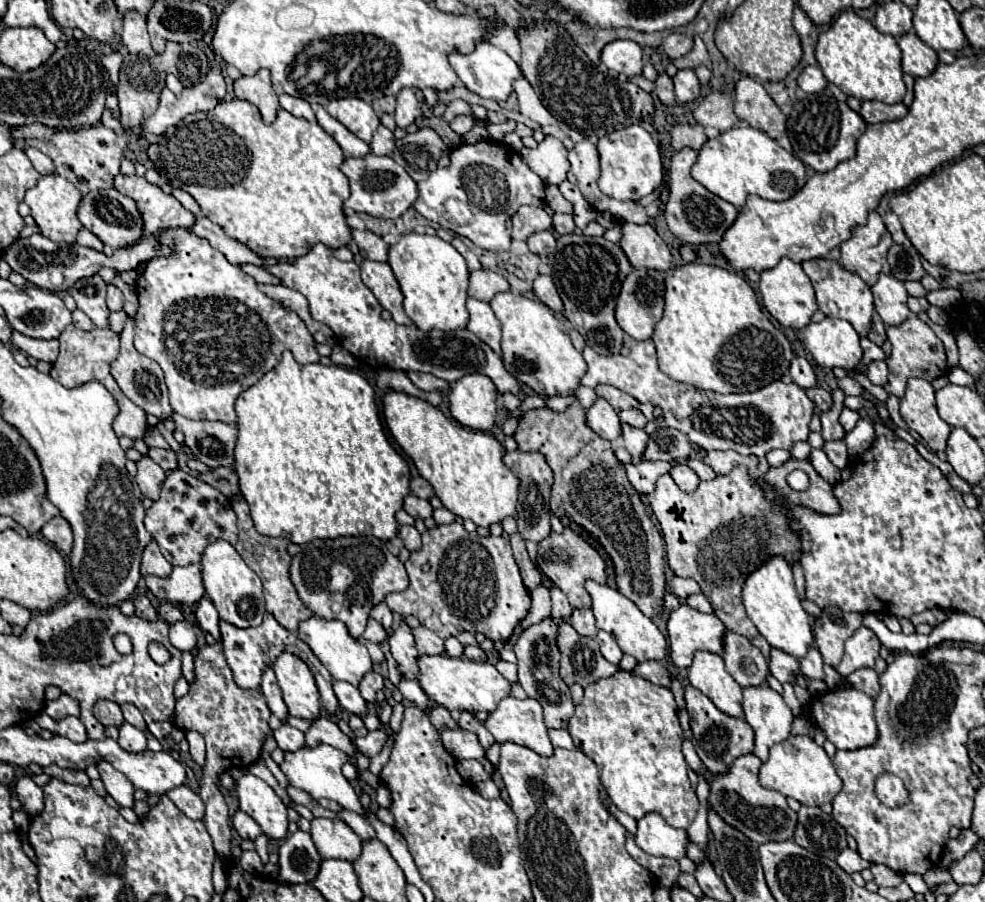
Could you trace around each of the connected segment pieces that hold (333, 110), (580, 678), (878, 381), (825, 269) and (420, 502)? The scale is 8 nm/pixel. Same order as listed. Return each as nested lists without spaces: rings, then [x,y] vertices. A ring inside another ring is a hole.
[[[356,97],[334,99],[326,105],[326,111],[366,143],[370,143],[372,133],[380,125],[380,119],[374,109]]]
[[[566,621],[558,623],[558,649],[562,653],[560,677],[568,685],[580,683],[588,687],[592,681],[610,677],[618,671],[616,665],[602,657],[596,639],[578,635]]]
[[[874,361],[868,365],[868,371],[866,371],[866,377],[874,383],[874,385],[880,385],[880,387],[886,387],[888,383],[888,367],[884,361]]]
[[[828,259],[804,261],[802,267],[804,267],[804,273],[810,277],[810,281],[814,285],[820,311],[824,311],[824,315],[828,315],[828,317],[846,319],[856,329],[856,333],[860,337],[866,337],[868,331],[870,331],[872,313],[874,313],[874,301],[872,301],[870,287],[858,275],[846,271],[844,267],[840,267],[834,261],[828,261]]]
[[[408,495],[406,499],[404,499],[404,511],[408,513],[408,515],[412,515],[414,519],[416,517],[420,517],[420,519],[428,519],[428,517],[432,517],[432,505],[428,503],[428,501],[424,501],[424,499],[418,499],[416,495]]]

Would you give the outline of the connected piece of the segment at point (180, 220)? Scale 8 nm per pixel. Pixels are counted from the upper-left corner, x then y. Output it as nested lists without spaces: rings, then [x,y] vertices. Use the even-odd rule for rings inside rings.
[[[118,173],[114,177],[114,189],[134,199],[144,219],[142,239],[166,227],[192,227],[196,223],[196,215],[184,209],[176,197],[164,193],[158,185],[148,183],[146,177]]]

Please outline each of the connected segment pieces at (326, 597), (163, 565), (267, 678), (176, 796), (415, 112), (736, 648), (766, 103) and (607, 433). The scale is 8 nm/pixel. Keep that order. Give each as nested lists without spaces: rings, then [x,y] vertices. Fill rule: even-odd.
[[[338,537],[338,539],[316,539],[302,547],[302,553],[298,553],[292,559],[290,565],[290,579],[300,595],[300,599],[322,619],[338,619],[346,623],[352,637],[360,637],[364,633],[368,613],[374,605],[384,601],[388,593],[404,591],[408,587],[408,575],[404,569],[404,563],[394,557],[386,545],[376,537]]]
[[[150,541],[148,547],[144,549],[142,555],[142,567],[140,567],[142,575],[156,575],[156,577],[166,577],[172,571],[172,565],[164,559],[164,555],[160,553],[158,543]]]
[[[272,667],[266,669],[266,673],[264,673],[264,677],[262,677],[260,689],[262,689],[264,697],[266,697],[266,703],[268,703],[270,711],[272,711],[282,723],[286,723],[286,721],[288,721],[288,707],[286,707],[286,703],[284,703],[284,699],[282,699],[282,691],[280,691],[280,687],[278,687],[278,683],[276,683],[276,675],[274,675]]]
[[[186,785],[170,789],[166,795],[168,795],[168,799],[170,799],[186,817],[190,817],[190,819],[202,819],[202,817],[204,817],[204,803],[202,803],[202,799],[200,799],[192,789],[188,789]]]
[[[402,89],[396,99],[396,113],[394,113],[396,125],[406,129],[420,115],[422,115],[422,107],[420,107],[420,101],[416,99],[416,95],[410,89]]]
[[[726,631],[722,657],[726,663],[726,671],[742,689],[766,685],[766,677],[770,673],[768,663],[760,649],[750,643],[750,639],[736,635],[734,631]]]
[[[744,75],[736,83],[734,113],[738,119],[748,121],[750,127],[764,131],[776,141],[784,133],[786,117],[782,115],[778,105],[772,101],[772,97],[766,93],[766,89],[760,85],[760,81],[754,77]]]
[[[596,399],[596,403],[586,413],[586,419],[588,425],[608,441],[614,441],[622,435],[618,413],[610,407],[610,403],[606,403],[606,399]]]

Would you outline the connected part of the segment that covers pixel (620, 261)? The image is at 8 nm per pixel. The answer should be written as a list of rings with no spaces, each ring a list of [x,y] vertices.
[[[564,235],[558,237],[554,253],[548,257],[552,267],[552,279],[564,303],[564,317],[578,327],[578,333],[584,337],[586,345],[600,355],[614,355],[622,349],[624,331],[614,319],[614,307],[622,279],[630,275],[632,265],[626,259],[626,253],[620,245],[606,241],[604,237],[586,237],[586,235]]]

